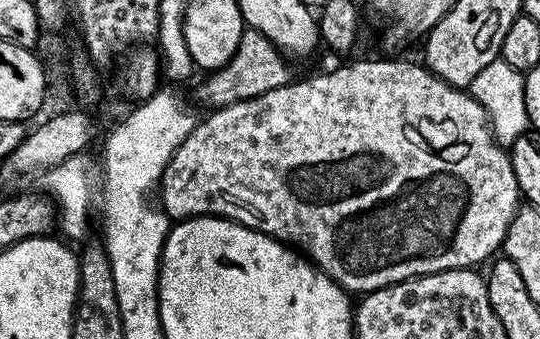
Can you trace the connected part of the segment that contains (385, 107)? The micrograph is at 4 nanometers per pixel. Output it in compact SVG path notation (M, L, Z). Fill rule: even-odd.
M365 59L362 63L349 63L346 67L301 79L298 83L297 80L290 81L279 89L271 89L247 101L216 108L206 119L204 116L197 127L191 129L187 141L175 149L159 184L160 206L173 221L192 219L194 215L216 215L262 231L264 235L304 253L350 293L378 291L380 287L417 279L420 275L434 275L460 267L473 269L484 259L492 260L502 250L507 229L519 210L517 199L522 198L509 152L494 139L488 115L468 90L444 83L428 67L417 63L384 63L381 59Z

